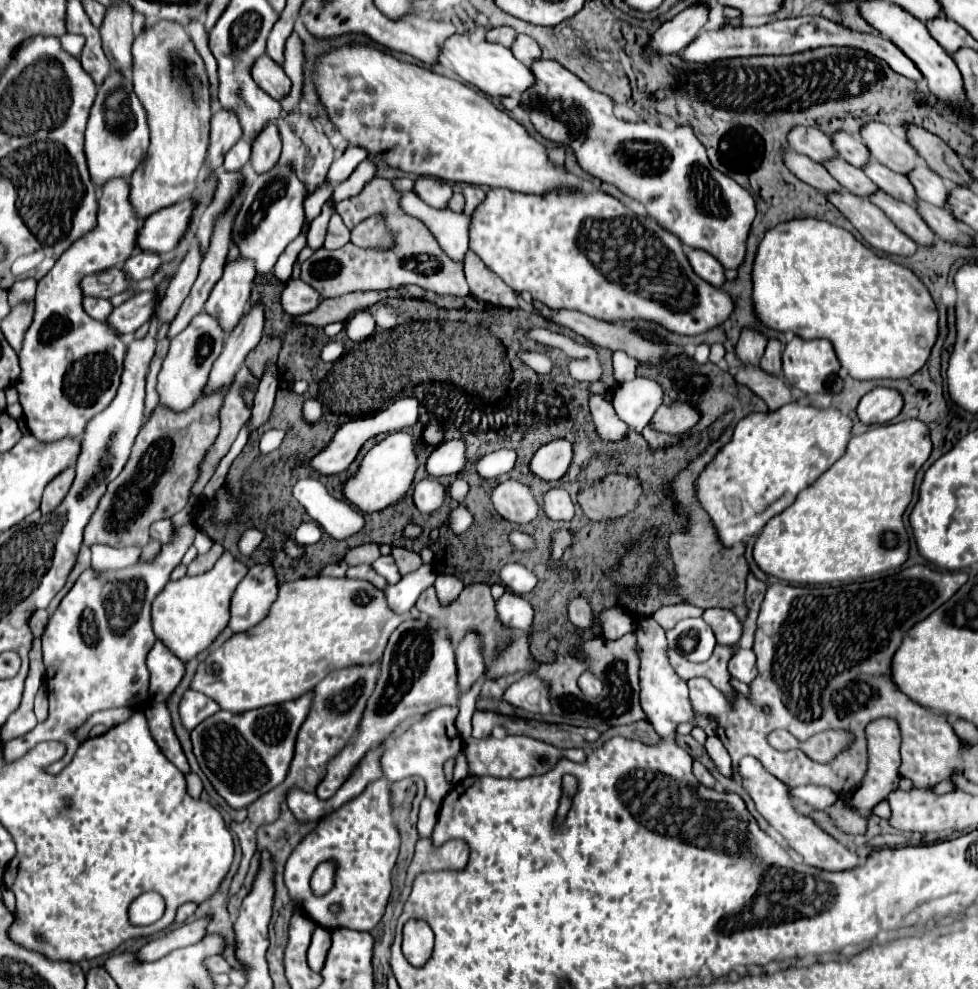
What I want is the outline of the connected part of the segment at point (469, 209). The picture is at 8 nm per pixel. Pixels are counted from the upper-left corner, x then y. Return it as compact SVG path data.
M467 186L463 190L463 195L465 198L465 214L472 214L475 208L484 200L485 193L478 186Z

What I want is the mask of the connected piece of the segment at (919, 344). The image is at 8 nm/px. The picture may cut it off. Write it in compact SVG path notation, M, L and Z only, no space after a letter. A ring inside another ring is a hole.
M790 220L768 230L758 246L752 280L752 300L760 322L774 330L790 330L804 340L828 338L840 366L846 368L854 380L910 378L928 362L938 338L938 310L924 282L910 268L886 256L876 256L848 230L826 220Z

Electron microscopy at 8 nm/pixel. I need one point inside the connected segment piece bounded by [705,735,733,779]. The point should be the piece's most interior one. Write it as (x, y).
(715, 749)

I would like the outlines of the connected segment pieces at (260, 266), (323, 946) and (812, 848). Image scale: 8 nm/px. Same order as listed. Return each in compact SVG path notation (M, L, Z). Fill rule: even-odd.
M278 164L266 174L258 174L246 188L242 206L234 220L234 242L240 246L240 254L256 262L258 274L272 272L278 256L300 234L304 224L304 200L306 184L296 178L290 164Z
M317 926L312 934L312 944L308 948L308 964L314 972L320 972L324 966L324 958L330 948L330 932L321 926Z
M744 756L740 760L740 774L744 778L742 784L748 790L748 794L752 796L758 812L770 822L772 828L776 828L788 840L788 844L804 858L806 864L810 864L814 868L830 870L830 872L842 872L842 870L852 870L854 866L860 866L860 858L854 852L850 852L844 844L840 844L830 834L826 834L812 818L798 814L794 810L790 788L784 782L780 782L778 778L774 778L770 772L766 772L762 762L758 762L756 758Z

